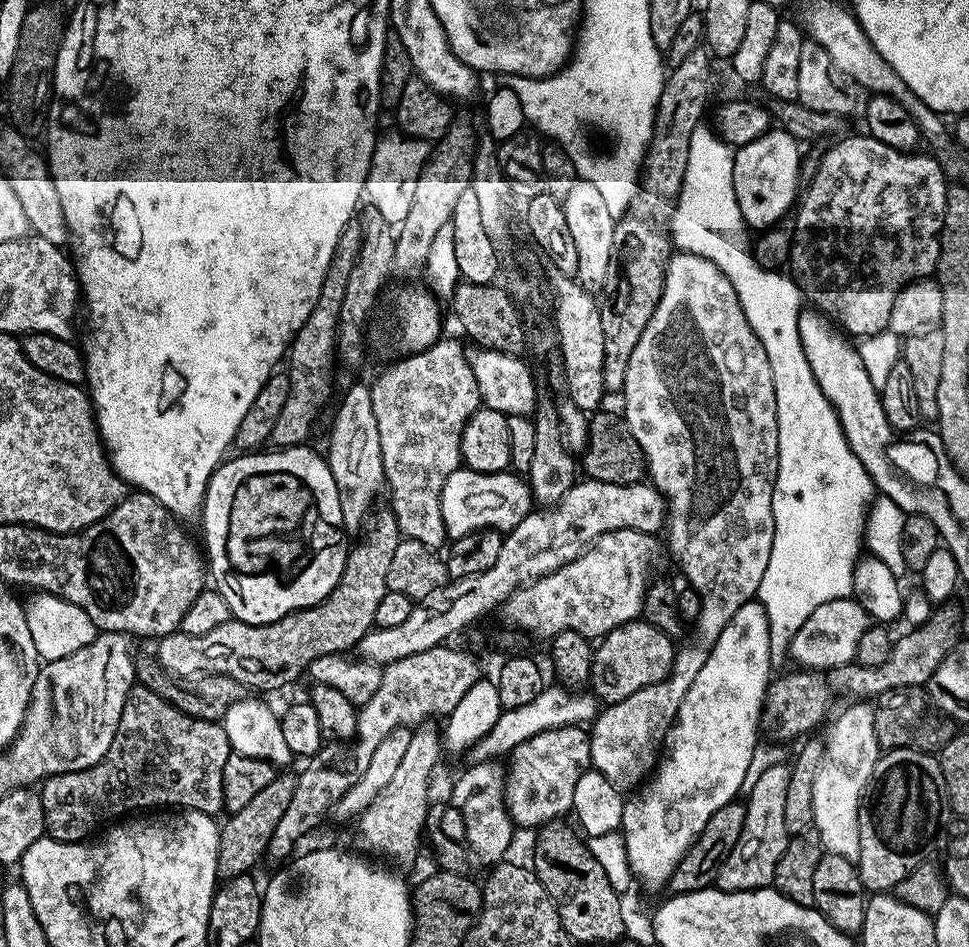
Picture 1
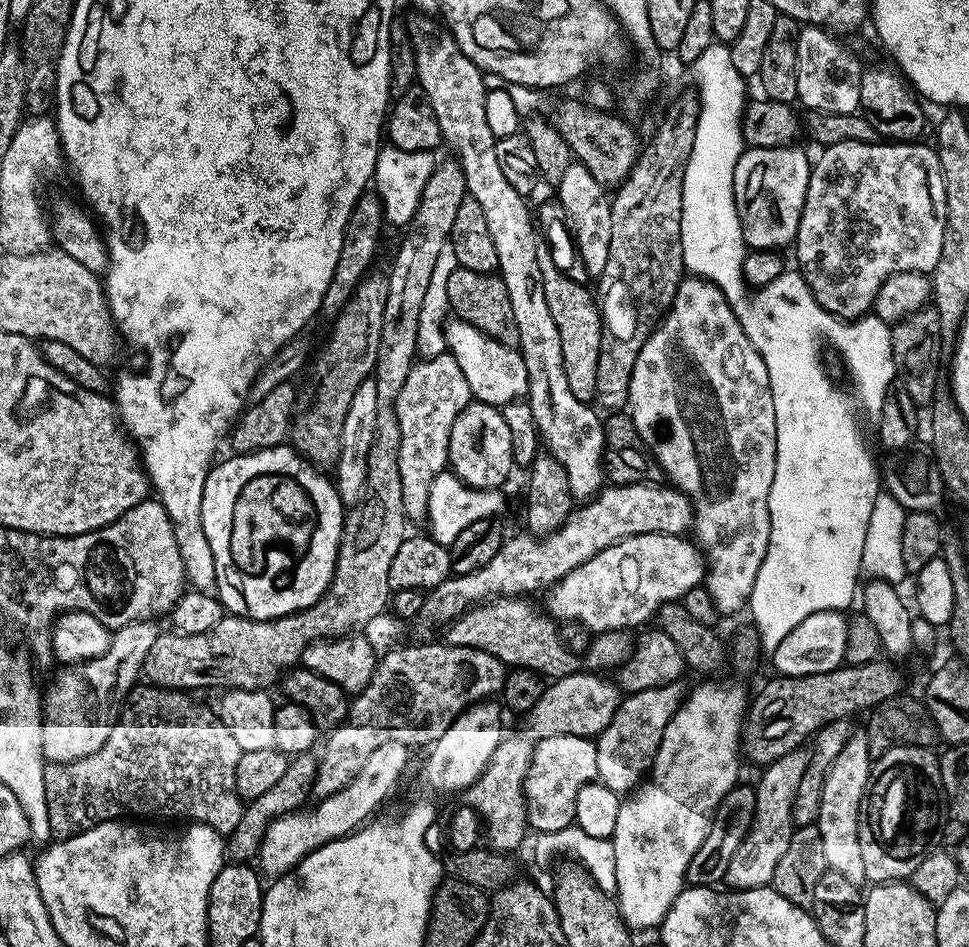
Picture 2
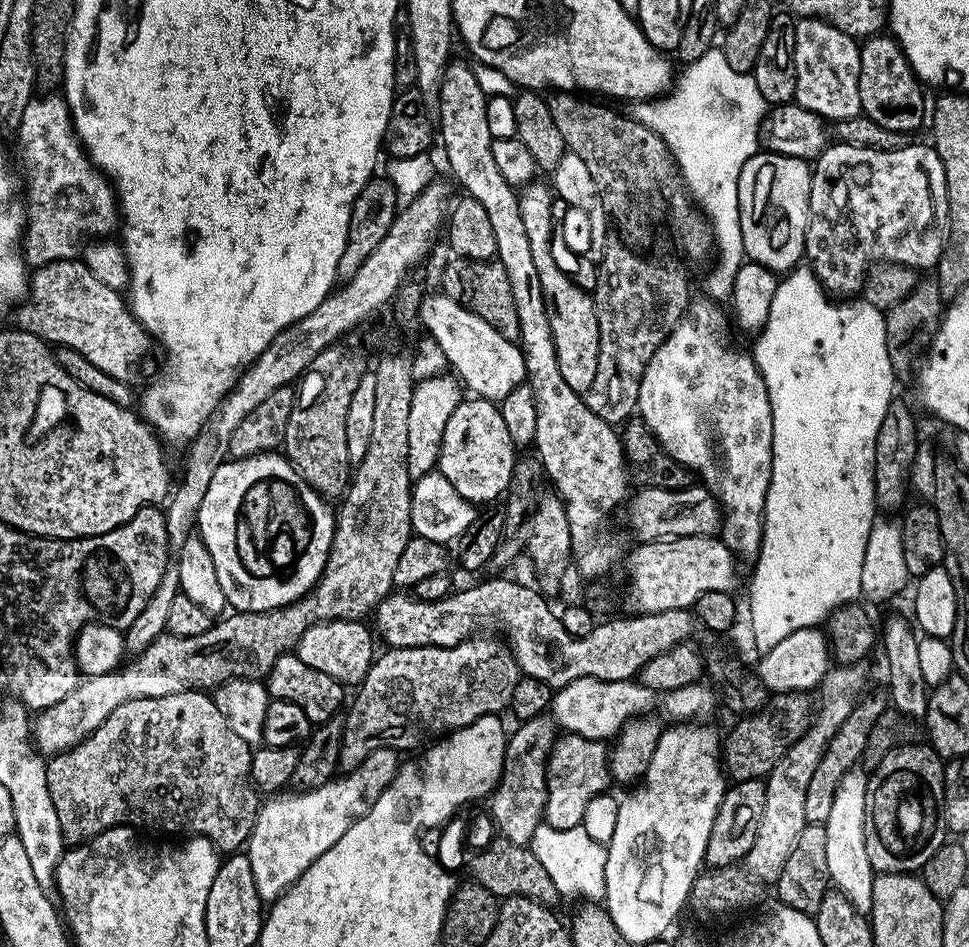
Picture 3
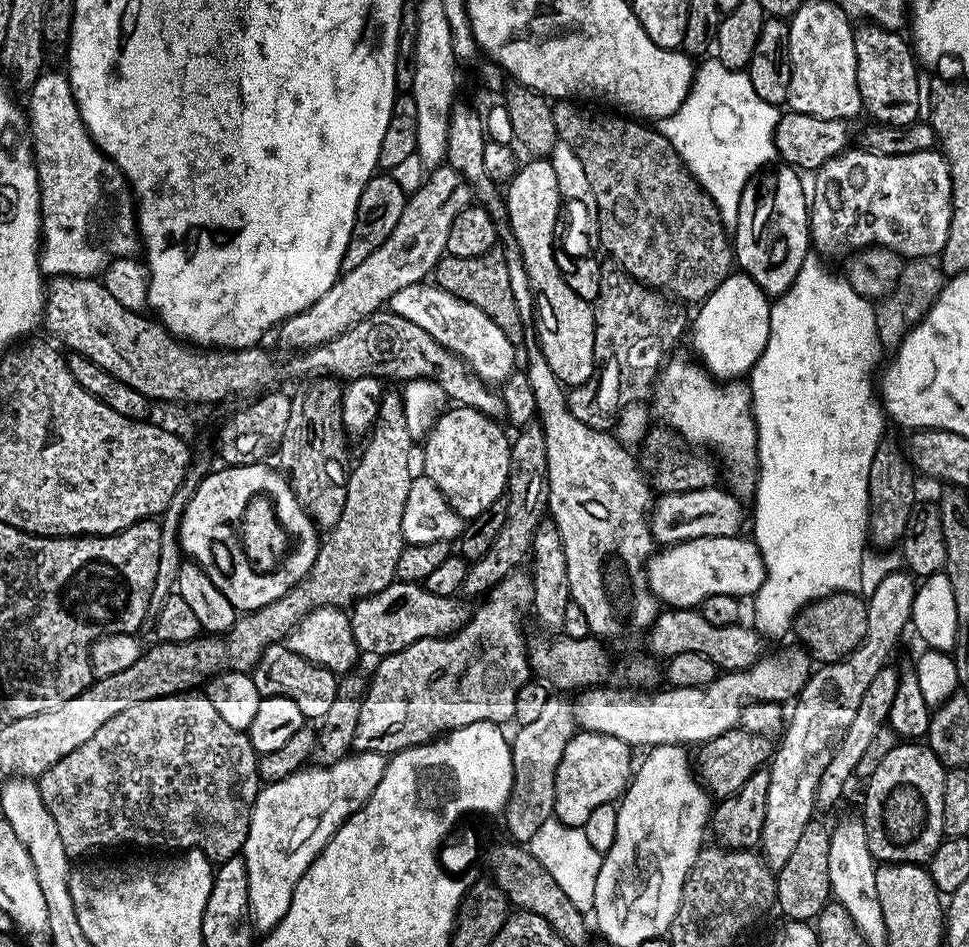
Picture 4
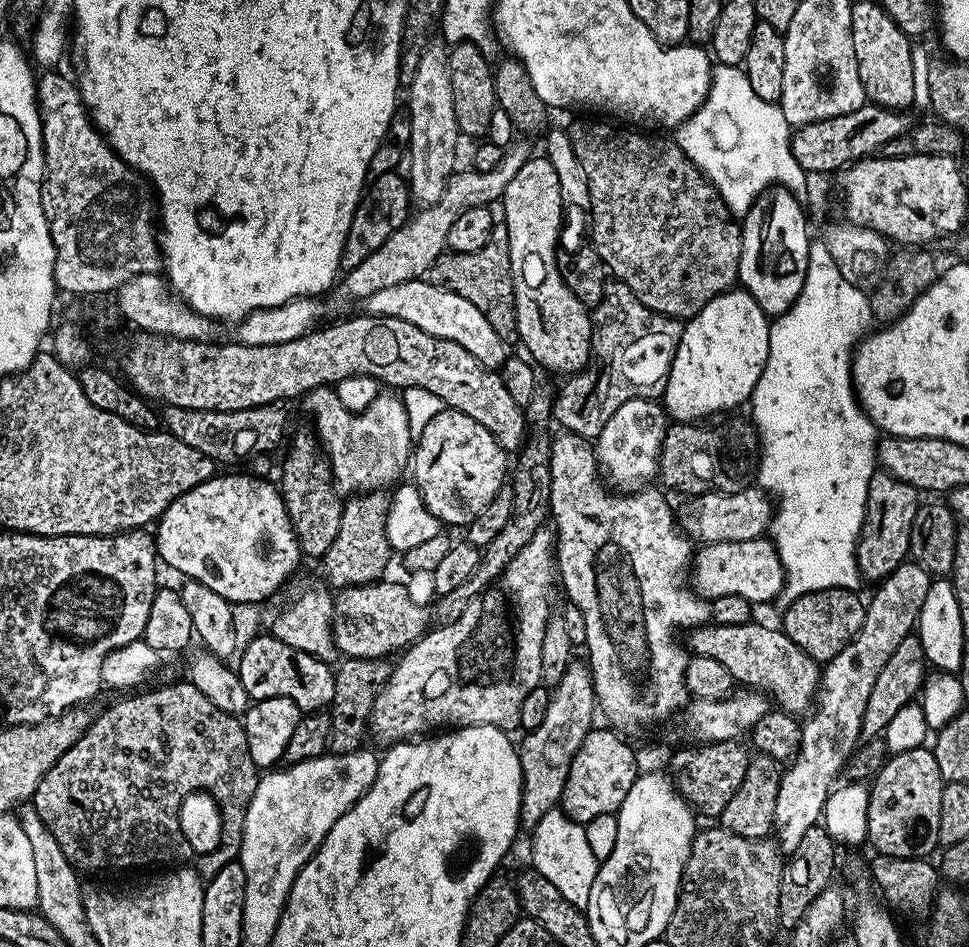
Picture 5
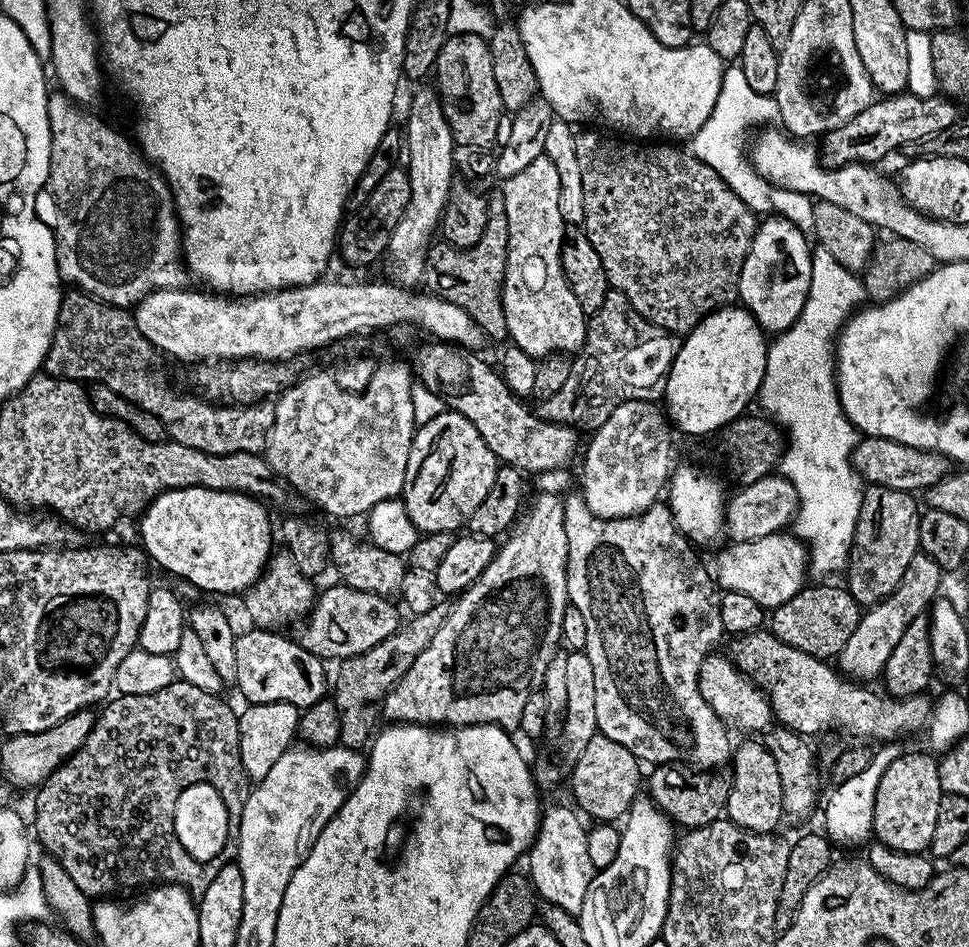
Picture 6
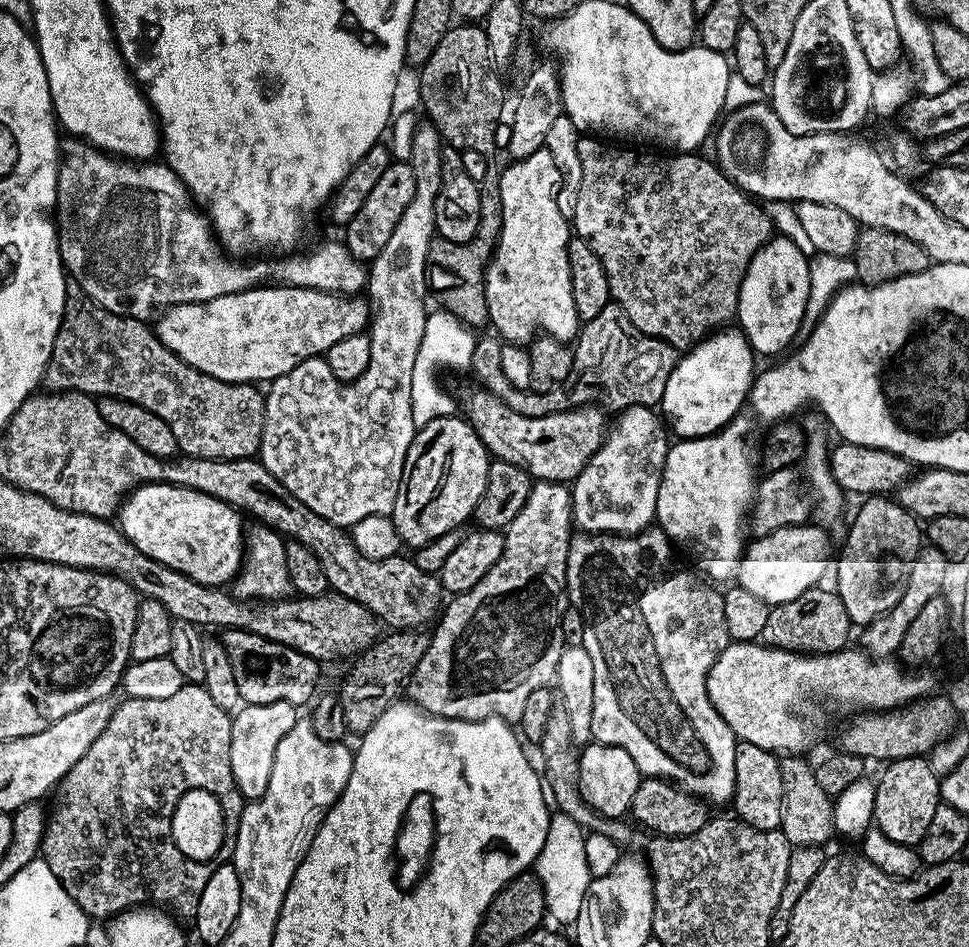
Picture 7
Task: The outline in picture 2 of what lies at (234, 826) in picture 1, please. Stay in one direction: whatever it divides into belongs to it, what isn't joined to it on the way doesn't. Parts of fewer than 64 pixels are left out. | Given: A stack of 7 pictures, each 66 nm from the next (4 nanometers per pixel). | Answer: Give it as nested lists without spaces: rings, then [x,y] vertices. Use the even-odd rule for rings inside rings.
[[[313,750],[298,754],[289,763],[286,775],[281,778],[266,794],[261,794],[259,798],[247,801],[242,822],[233,832],[226,836],[226,856],[232,862],[248,862],[259,853],[260,844],[264,841],[264,835],[268,825],[274,823],[279,816],[286,816],[305,807],[304,802],[312,793],[312,784],[316,781],[316,771],[320,765],[320,752]]]

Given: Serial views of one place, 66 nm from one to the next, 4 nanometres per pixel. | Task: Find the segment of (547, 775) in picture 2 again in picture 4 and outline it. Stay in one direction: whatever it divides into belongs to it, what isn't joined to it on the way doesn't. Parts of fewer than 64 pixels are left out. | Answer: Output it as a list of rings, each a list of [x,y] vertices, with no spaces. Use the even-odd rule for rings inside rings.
[[[577,731],[566,742],[566,754],[558,762],[558,774],[554,782],[554,816],[567,827],[583,828],[586,818],[598,810],[598,806],[619,801],[634,775],[633,749],[622,738],[610,734]]]

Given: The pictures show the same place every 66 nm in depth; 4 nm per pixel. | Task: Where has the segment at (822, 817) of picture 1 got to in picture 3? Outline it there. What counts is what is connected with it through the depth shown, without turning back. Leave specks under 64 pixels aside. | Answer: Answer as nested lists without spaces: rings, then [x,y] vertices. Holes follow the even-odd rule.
[[[862,767],[852,768],[838,782],[834,802],[830,805],[830,814],[823,824],[826,830],[826,866],[828,879],[835,891],[841,892],[859,912],[871,913],[874,894],[874,875],[870,858],[866,858],[866,794],[869,773]]]

